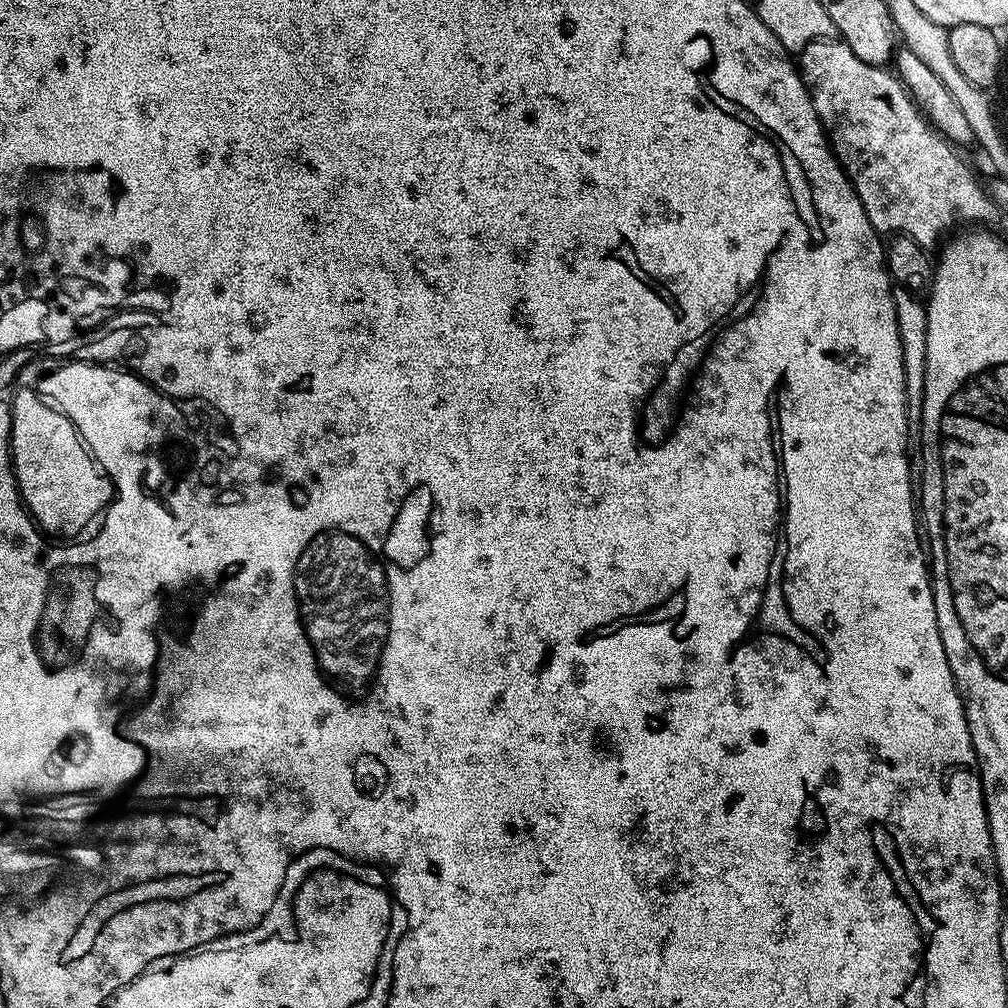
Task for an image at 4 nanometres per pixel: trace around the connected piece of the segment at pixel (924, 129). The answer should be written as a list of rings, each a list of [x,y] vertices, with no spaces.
[[[823,40],[814,43],[808,43],[798,58],[798,70],[801,74],[801,80],[804,87],[808,91],[808,96],[811,98],[812,105],[815,108],[816,116],[823,125],[829,147],[836,153],[836,159],[840,162],[840,167],[848,176],[848,181],[852,183],[852,189],[856,192],[856,196],[862,202],[862,206],[866,210],[866,218],[870,218],[870,222],[881,234],[899,234],[901,236],[909,236],[914,238],[914,242],[918,242],[923,248],[929,250],[935,249],[941,243],[940,235],[943,232],[948,232],[951,228],[959,229],[961,226],[980,226],[983,220],[988,220],[992,215],[997,215],[998,209],[992,202],[989,189],[984,188],[976,181],[976,176],[972,173],[972,168],[959,156],[957,149],[948,142],[932,126],[927,115],[917,107],[916,101],[909,95],[906,87],[891,71],[879,65],[872,65],[862,62],[860,58],[852,50],[848,44],[841,40]]]

